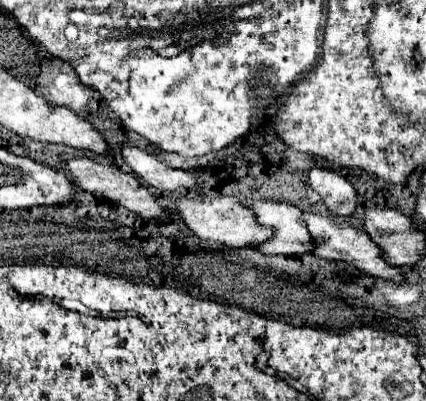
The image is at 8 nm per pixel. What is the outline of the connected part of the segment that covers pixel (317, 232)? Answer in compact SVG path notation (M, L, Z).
M305 212L303 218L305 218L305 224L307 224L311 236L315 238L315 254L317 256L327 258L327 260L343 260L343 262L355 266L357 270L361 270L369 276L377 276L377 278L383 278L383 280L391 280L395 284L403 284L403 280L405 280L403 268L401 266L391 266L389 262L385 262L383 256L381 256L379 246L365 232L355 230L349 224L343 224L343 222L335 224L335 222L331 222L329 218L325 218L321 214Z

